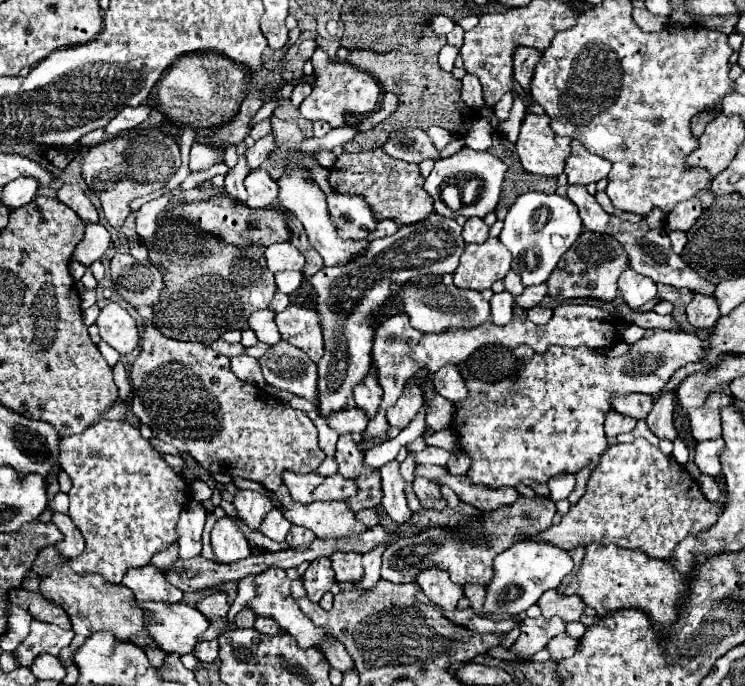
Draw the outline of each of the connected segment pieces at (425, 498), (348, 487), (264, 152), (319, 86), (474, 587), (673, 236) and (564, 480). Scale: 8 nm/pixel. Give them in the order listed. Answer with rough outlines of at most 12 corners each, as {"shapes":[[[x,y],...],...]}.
{"shapes":[[[426,477],[414,479],[422,507],[446,509],[438,485]],[[340,473],[326,477],[314,491],[316,501],[346,501],[358,485]],[[274,135],[256,141],[246,151],[248,173],[262,167],[274,149]],[[320,47],[316,81],[300,105],[304,119],[330,127],[378,109],[372,73],[344,69]],[[466,584],[464,595],[480,615],[486,596],[485,586]],[[670,231],[672,251],[680,255],[686,245],[686,233]],[[556,475],[550,479],[550,497],[566,499],[574,491],[572,475]]]}

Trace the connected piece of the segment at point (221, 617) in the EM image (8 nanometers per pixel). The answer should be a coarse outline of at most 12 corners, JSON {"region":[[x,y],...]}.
{"region":[[226,593],[208,595],[196,609],[210,621],[200,641],[216,639],[230,609]]}

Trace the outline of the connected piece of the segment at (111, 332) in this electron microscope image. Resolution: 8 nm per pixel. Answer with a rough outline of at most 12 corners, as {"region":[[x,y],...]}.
{"region":[[118,303],[100,311],[102,341],[128,355],[140,341],[138,325]]}

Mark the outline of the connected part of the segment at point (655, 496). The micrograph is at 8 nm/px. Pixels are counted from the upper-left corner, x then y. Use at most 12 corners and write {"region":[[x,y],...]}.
{"region":[[646,439],[612,445],[578,505],[528,539],[668,559],[722,507]]}

